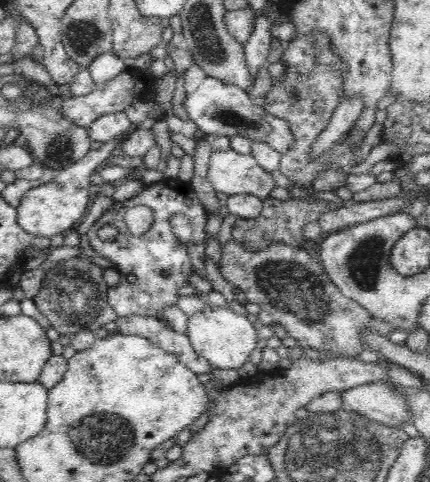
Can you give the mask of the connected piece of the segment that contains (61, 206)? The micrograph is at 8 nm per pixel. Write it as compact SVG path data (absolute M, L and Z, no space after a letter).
M134 127L124 131L112 141L106 141L99 149L90 150L82 159L69 165L48 183L29 189L21 203L17 206L17 221L23 231L39 237L52 237L52 235L64 234L75 230L86 217L91 205L90 200L90 175L93 171L103 167L103 161L109 157L116 145L122 145L122 141L132 133Z

